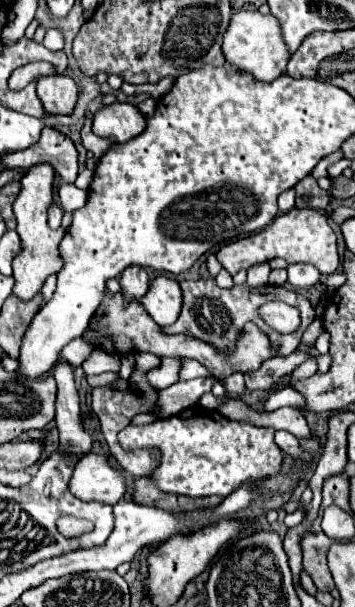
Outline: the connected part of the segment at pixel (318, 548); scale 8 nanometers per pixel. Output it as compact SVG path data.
M315 519L313 529L307 537L303 537L303 571L307 571L319 591L331 591L335 587L333 577L327 567L327 551L333 539L329 539L321 529L321 519Z

